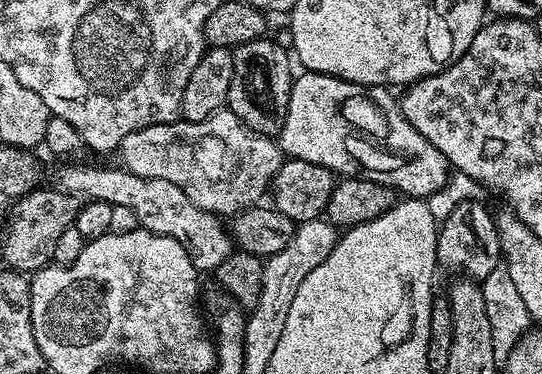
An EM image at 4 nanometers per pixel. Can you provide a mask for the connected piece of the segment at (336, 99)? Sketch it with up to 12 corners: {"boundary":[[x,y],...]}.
{"boundary":[[316,71],[292,82],[289,158],[407,198],[448,158],[382,85]]}

